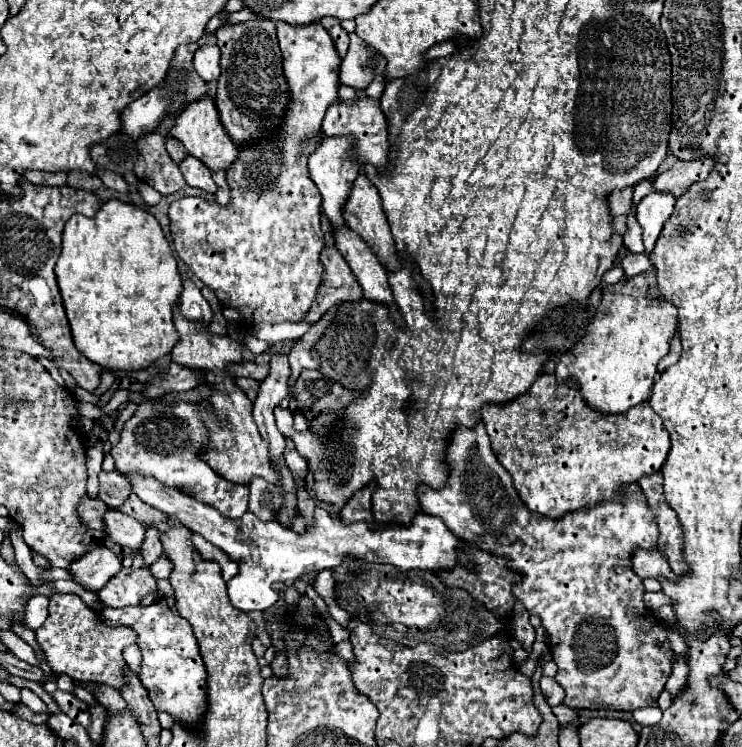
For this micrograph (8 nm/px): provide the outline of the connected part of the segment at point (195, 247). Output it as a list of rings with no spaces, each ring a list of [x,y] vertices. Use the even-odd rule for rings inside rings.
[[[279,22],[277,38],[283,54],[283,76],[289,88],[287,110],[277,124],[279,132],[265,132],[263,138],[249,140],[239,148],[237,160],[227,170],[227,184],[231,190],[231,202],[227,206],[199,196],[185,196],[169,206],[171,238],[179,258],[205,286],[215,292],[223,306],[235,308],[239,312],[239,324],[245,330],[261,322],[277,324],[305,320],[313,300],[317,298],[325,272],[319,260],[325,248],[321,232],[321,194],[309,178],[307,158],[319,148],[323,140],[321,120],[327,108],[339,102],[337,92],[341,58],[331,36],[319,22],[307,26]]]

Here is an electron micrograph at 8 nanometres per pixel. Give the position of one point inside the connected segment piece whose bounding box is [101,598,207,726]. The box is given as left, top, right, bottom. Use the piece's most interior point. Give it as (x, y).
(172, 671)

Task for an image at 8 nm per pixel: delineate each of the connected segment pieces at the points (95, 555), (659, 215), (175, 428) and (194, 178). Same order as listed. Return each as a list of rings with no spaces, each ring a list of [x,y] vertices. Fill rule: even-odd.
[[[97,544],[83,558],[75,560],[75,564],[71,564],[69,570],[75,576],[75,580],[83,584],[83,588],[99,592],[107,584],[107,580],[111,580],[121,568],[121,556],[117,556],[107,546]]]
[[[653,192],[645,196],[637,206],[637,222],[643,228],[645,250],[651,252],[665,220],[671,216],[675,204],[675,196],[669,192]]]
[[[143,402],[125,422],[121,440],[111,448],[115,468],[123,474],[139,472],[161,480],[161,484],[179,488],[203,504],[211,504],[221,516],[231,520],[241,518],[249,502],[249,486],[235,484],[219,476],[205,460],[203,452],[209,446],[209,432],[201,420],[201,406],[193,402]]]
[[[187,156],[185,160],[179,162],[179,170],[185,176],[189,186],[195,186],[195,188],[201,188],[201,190],[215,194],[217,184],[211,178],[211,170],[201,160],[197,160],[195,156]]]

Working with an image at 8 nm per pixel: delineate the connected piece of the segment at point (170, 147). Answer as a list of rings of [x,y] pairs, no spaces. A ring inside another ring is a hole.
[[[167,136],[167,140],[165,140],[165,148],[167,148],[169,156],[171,156],[175,162],[177,162],[177,160],[181,160],[183,156],[187,156],[185,146],[183,146],[177,138],[173,138],[173,136]]]

